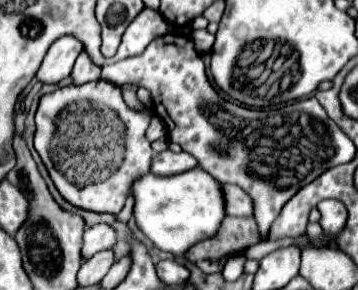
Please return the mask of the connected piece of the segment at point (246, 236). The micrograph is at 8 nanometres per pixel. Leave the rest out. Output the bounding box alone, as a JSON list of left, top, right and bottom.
[185,217,259,263]

